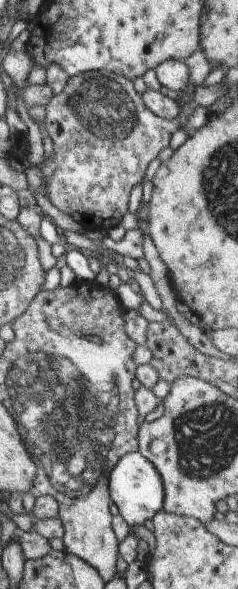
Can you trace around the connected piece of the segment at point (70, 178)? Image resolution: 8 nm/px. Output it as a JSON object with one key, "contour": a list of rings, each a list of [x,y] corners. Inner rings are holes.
{"contour":[[[107,70],[72,75],[61,92],[52,95],[41,118],[54,151],[52,162],[43,160],[38,164],[45,180],[46,197],[52,206],[86,230],[107,230],[120,223],[127,211],[132,187],[142,181],[146,166],[169,144],[172,133],[178,128],[174,120],[160,118],[146,108],[141,96],[134,91],[132,81]]]}

